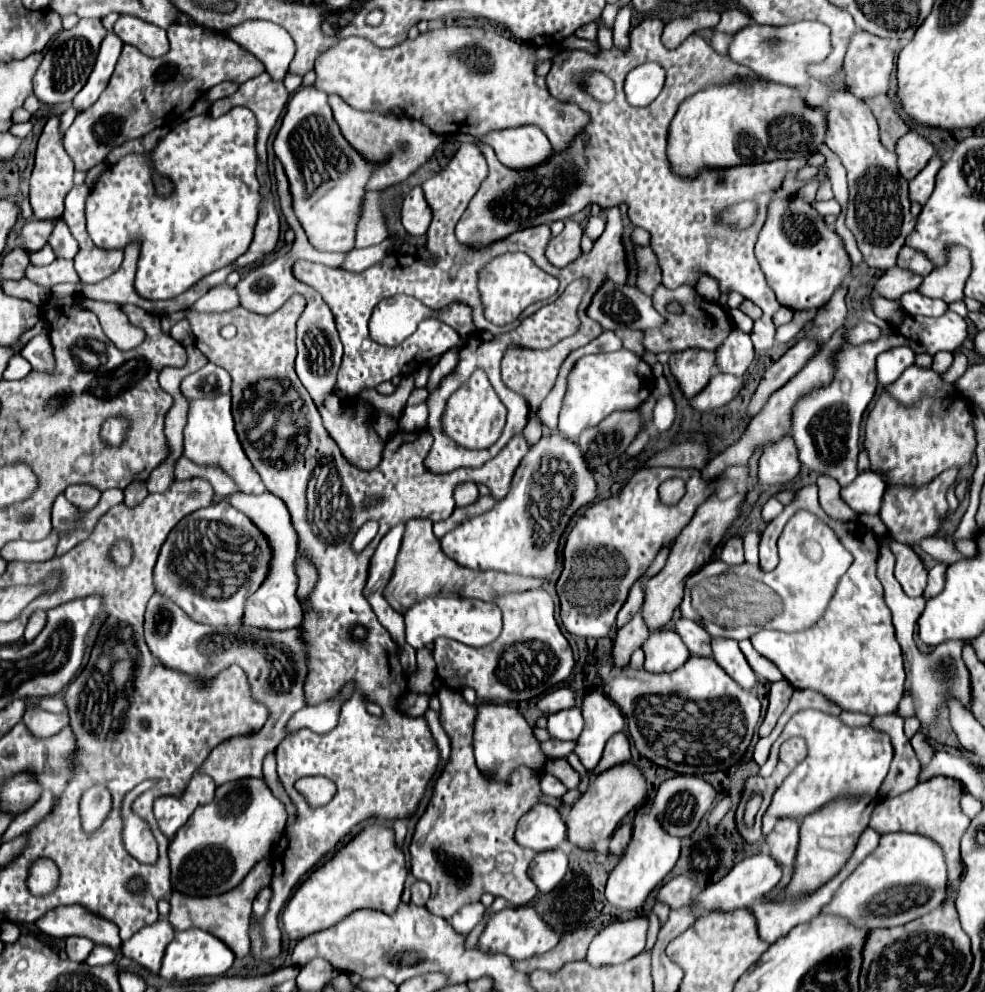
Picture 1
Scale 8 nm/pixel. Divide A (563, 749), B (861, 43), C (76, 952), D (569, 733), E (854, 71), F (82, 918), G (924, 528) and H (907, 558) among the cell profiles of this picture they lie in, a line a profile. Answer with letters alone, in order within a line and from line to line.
A
B E
C
D
F
G
H

